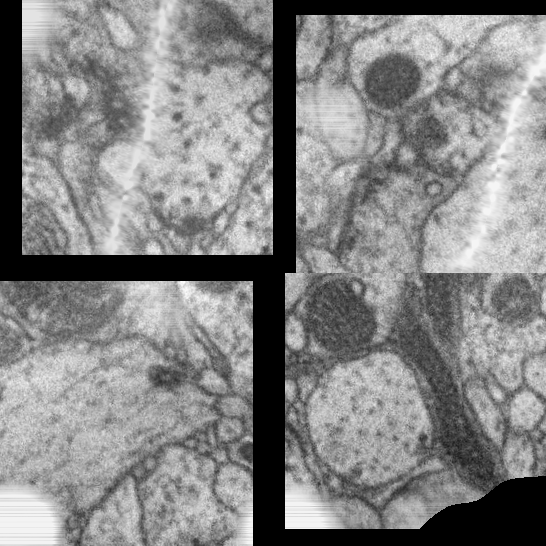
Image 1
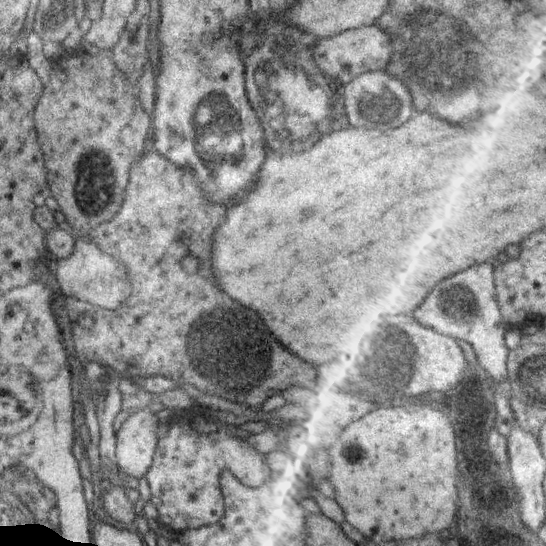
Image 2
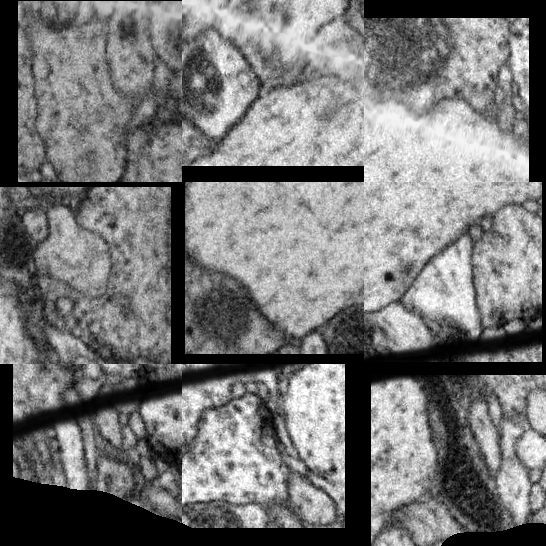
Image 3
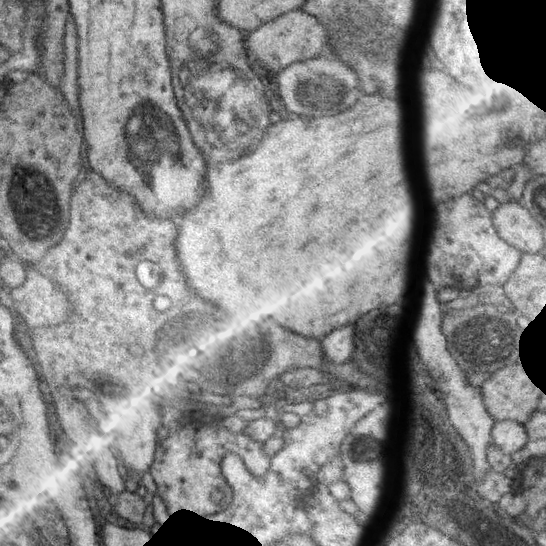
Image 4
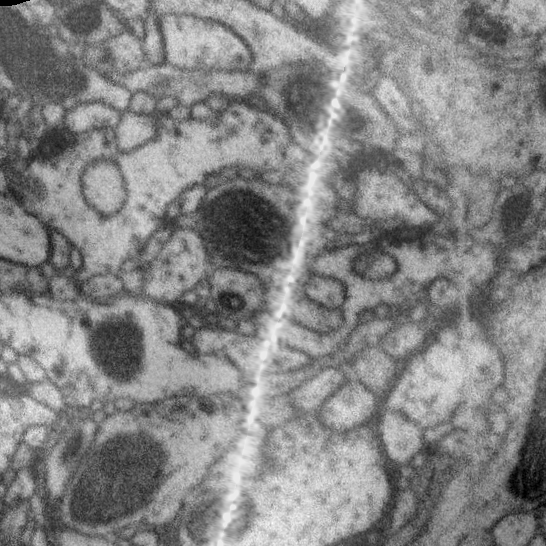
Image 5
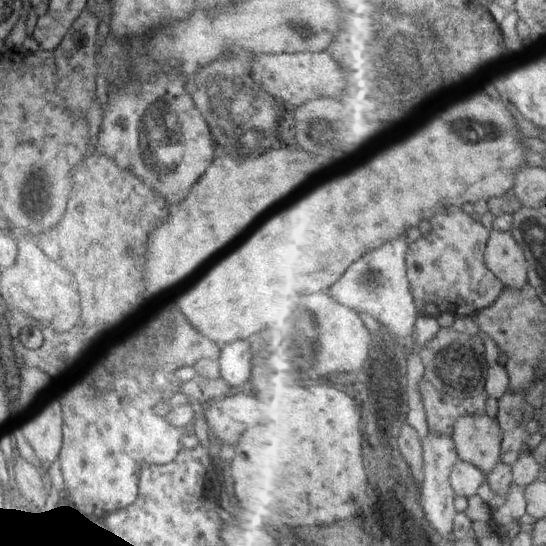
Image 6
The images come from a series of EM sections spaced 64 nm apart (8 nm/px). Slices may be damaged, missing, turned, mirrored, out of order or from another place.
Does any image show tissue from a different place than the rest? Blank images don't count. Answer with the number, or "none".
5

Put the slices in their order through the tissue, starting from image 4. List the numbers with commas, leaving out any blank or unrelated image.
4, 2, 6, 3, 1

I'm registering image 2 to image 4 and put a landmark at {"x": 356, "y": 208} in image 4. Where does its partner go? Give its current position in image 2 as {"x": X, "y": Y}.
{"x": 391, "y": 221}

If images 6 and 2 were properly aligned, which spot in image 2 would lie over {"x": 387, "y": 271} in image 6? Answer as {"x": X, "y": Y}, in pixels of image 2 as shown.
{"x": 475, "y": 290}

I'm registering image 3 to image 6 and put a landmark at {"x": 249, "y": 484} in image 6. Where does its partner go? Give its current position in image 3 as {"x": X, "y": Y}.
{"x": 302, "y": 423}

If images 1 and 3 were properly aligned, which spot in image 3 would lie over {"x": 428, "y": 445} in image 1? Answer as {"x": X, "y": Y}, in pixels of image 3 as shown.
{"x": 426, "y": 476}

